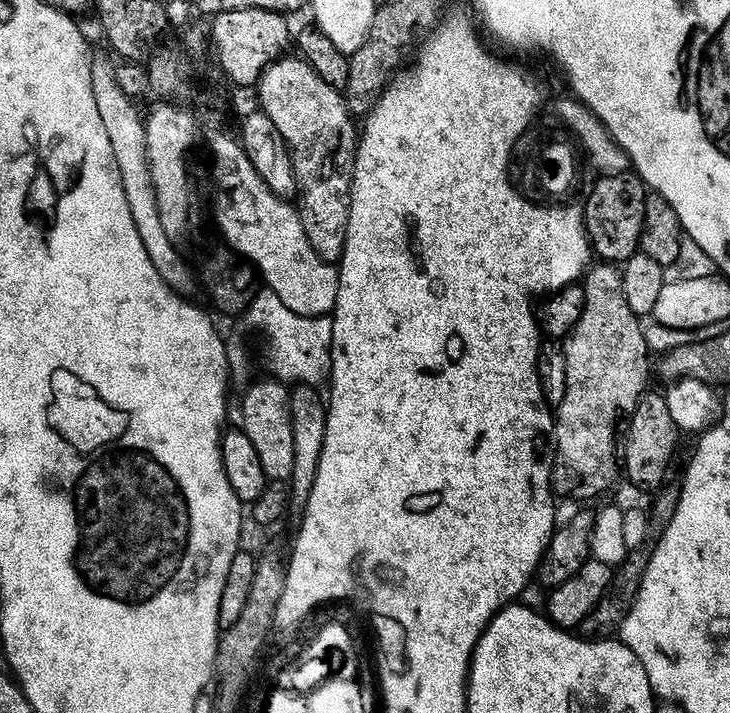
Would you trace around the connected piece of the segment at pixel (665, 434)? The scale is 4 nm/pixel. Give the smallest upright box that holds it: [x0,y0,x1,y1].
[622,391,682,490]

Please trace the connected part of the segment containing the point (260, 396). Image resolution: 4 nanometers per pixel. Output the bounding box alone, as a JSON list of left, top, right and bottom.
[240,378,294,481]

